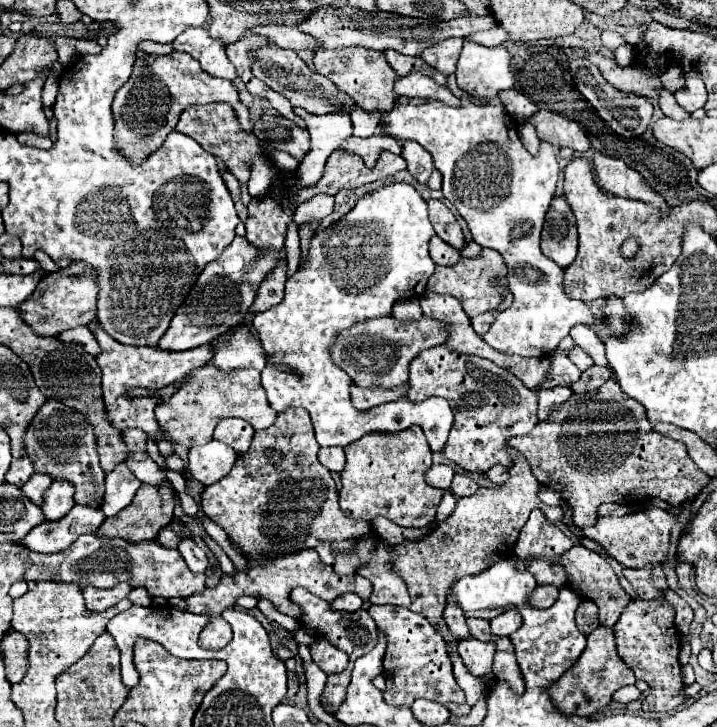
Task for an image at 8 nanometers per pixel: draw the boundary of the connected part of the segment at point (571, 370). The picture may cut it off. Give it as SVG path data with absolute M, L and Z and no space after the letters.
M564 337L564 341L558 343L558 347L550 353L550 371L546 379L540 383L540 389L552 389L558 385L572 385L580 377L580 369L570 361L568 353L574 347L574 341L570 337Z

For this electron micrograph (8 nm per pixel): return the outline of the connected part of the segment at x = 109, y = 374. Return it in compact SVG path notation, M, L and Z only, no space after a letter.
M102 327L92 331L102 347L102 355L98 357L98 365L102 369L102 399L106 407L106 419L118 431L126 429L142 429L150 437L156 437L158 421L154 417L154 407L158 401L154 397L130 397L132 389L146 389L148 393L156 393L166 385L176 383L178 379L186 377L192 369L206 365L214 357L214 345L206 343L182 353L162 353L156 347L130 347L114 341Z

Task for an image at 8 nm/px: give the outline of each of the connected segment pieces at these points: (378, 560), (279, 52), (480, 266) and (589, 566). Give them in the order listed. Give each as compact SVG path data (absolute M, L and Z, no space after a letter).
M384 541L376 543L368 563L358 567L358 573L372 581L374 591L370 595L372 605L410 605L408 585L392 571L392 555Z
M266 45L266 47L254 49L252 55L254 55L254 61L250 65L252 73L260 81L264 81L270 89L274 89L276 93L282 93L294 107L302 107L312 115L324 115L340 109L350 111L354 107L354 103L350 101L350 97L346 97L346 93L338 91L338 87L334 87L330 79L308 69L308 65L294 51L286 51L276 45Z
M484 249L478 259L462 257L458 261L458 265L454 265L454 267L436 267L434 275L428 281L428 289L434 293L444 293L444 295L456 297L462 303L466 315L472 319L480 313L494 311L500 305L502 295L496 287L492 287L492 281L500 281L502 285L508 285L506 283L506 265L504 265L500 253L496 253L492 249Z
M574 545L570 551L560 555L560 565L564 567L564 571L568 575L566 587L570 587L576 595L580 595L580 599L590 599L590 601L594 601L598 605L598 609L600 609L600 625L614 627L618 617L622 615L624 607L632 601L632 597L628 597L626 591L620 587L618 577L614 573L614 569L610 567L610 563L604 557L600 557L598 553L588 551L582 545Z

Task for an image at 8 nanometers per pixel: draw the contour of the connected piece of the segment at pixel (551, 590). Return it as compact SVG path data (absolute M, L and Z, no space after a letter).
M538 585L530 595L528 595L528 605L536 607L536 609L546 609L552 607L558 599L558 587L554 585Z

